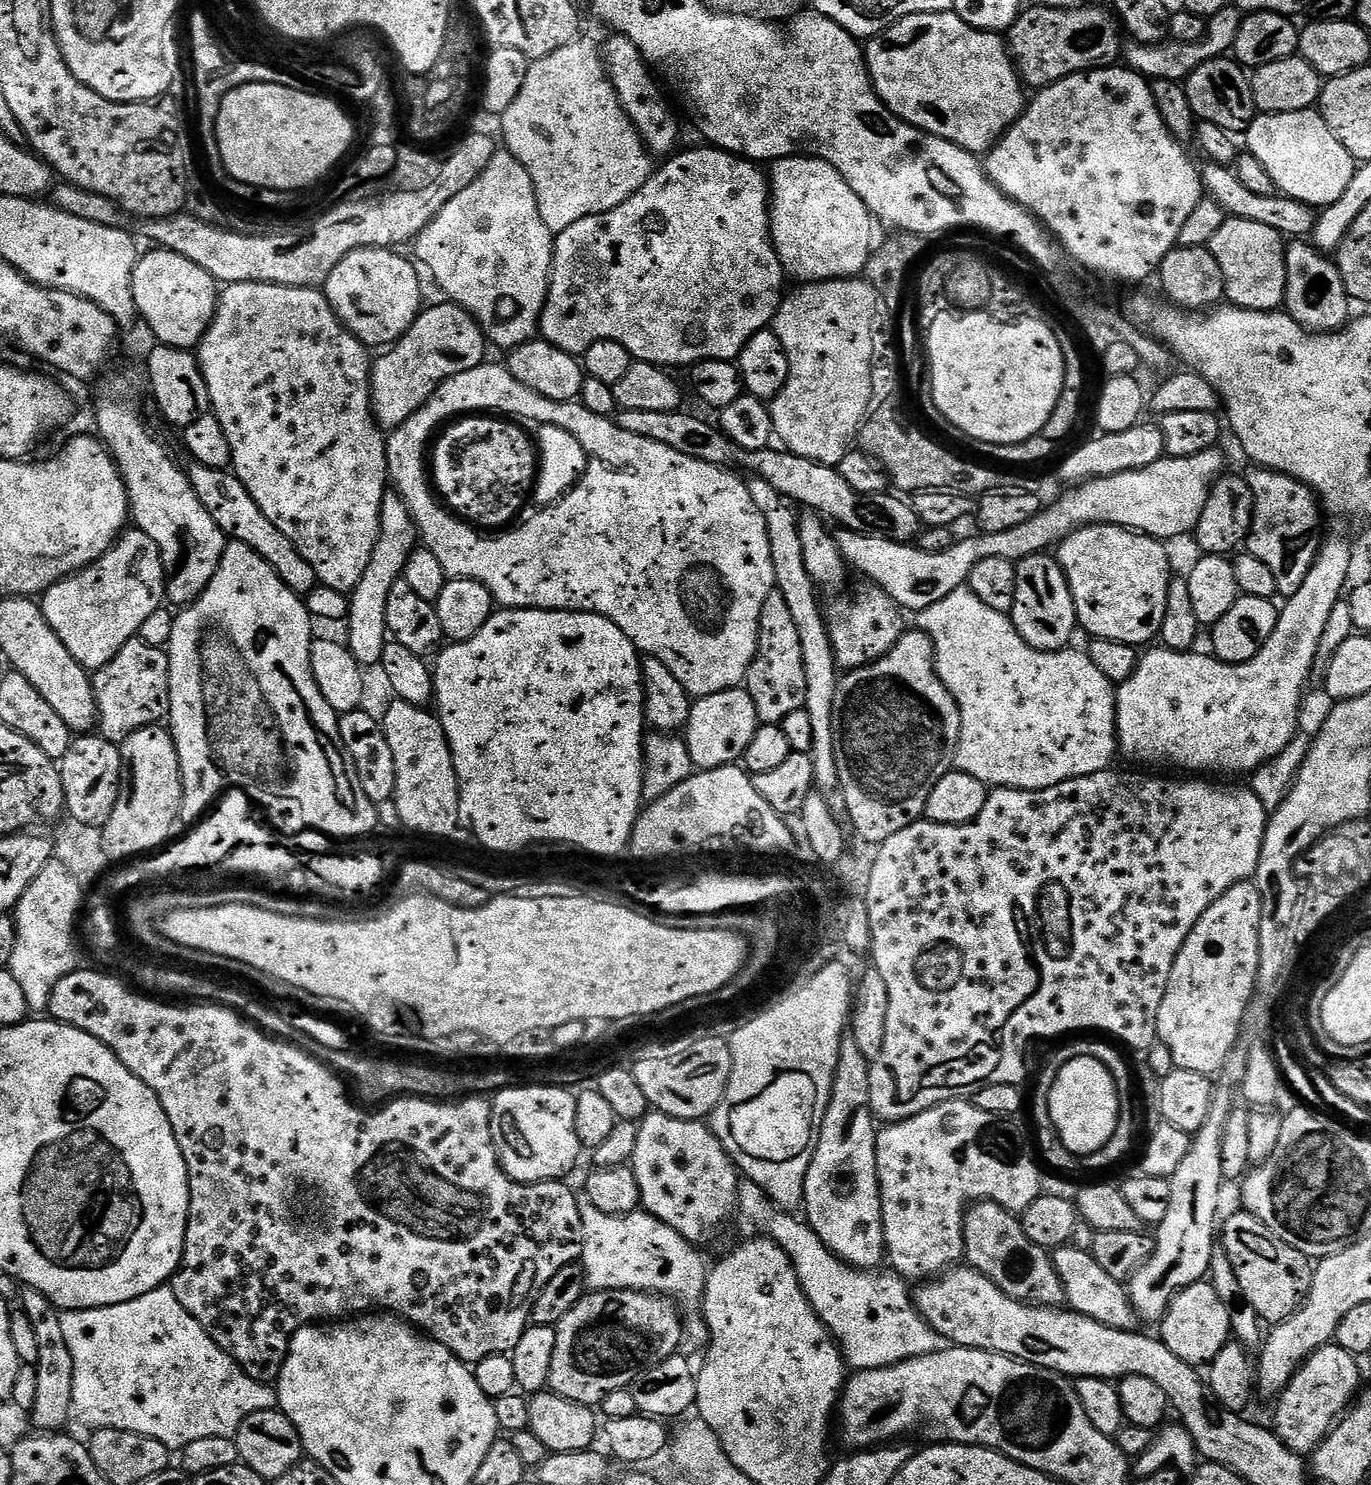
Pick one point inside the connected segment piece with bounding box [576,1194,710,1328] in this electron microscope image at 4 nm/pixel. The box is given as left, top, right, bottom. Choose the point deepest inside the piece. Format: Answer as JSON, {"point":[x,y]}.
{"point":[638,1252]}

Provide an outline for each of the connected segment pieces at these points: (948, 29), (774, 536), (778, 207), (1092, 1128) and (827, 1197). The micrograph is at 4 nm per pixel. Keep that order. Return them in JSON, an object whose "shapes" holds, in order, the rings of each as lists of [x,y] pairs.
{"shapes":[[[[955,10],[902,18],[881,35],[867,41],[866,59],[872,86],[890,112],[905,124],[929,136],[957,144],[970,153],[991,152],[1012,125],[1024,115],[1025,89],[1022,87],[1020,73],[1012,63],[1007,43],[995,32],[982,32],[966,26],[966,22],[958,18]]],[[[779,499],[763,501],[762,511],[768,518],[768,537],[770,538],[770,558],[774,562],[775,591],[786,598],[786,606],[798,626],[798,638],[802,641],[802,666],[806,666],[806,702],[804,709],[810,714],[814,729],[811,757],[814,766],[815,787],[826,798],[826,806],[836,817],[847,813],[848,806],[840,781],[836,775],[836,743],[834,742],[834,698],[842,676],[836,667],[836,655],[832,650],[832,639],[828,633],[829,621],[820,613],[818,589],[812,583],[806,570],[806,558],[802,558],[802,538],[797,513],[785,506]]],[[[788,156],[771,165],[770,172],[770,207],[768,227],[772,244],[776,248],[776,257],[789,277],[797,276],[800,282],[835,282],[856,278],[868,265],[868,258],[874,251],[872,244],[872,213],[854,190],[842,178],[834,166],[815,156]]],[[[1081,1055],[1060,1068],[1058,1078],[1050,1090],[1050,1118],[1066,1146],[1077,1158],[1103,1153],[1107,1144],[1112,1143],[1116,1127],[1120,1121],[1120,1095],[1107,1063],[1103,1059],[1096,1060],[1095,1055]]],[[[851,1034],[845,1035],[844,1040],[840,1043],[840,1053],[838,1054],[838,1066],[834,1070],[834,1082],[832,1083],[832,1093],[830,1094],[830,1102],[826,1106],[826,1114],[822,1118],[822,1126],[820,1134],[816,1137],[815,1145],[812,1149],[812,1161],[806,1170],[806,1178],[804,1179],[804,1202],[802,1205],[803,1215],[806,1217],[806,1223],[814,1229],[820,1239],[828,1249],[836,1256],[841,1256],[847,1264],[851,1264],[853,1268],[866,1268],[876,1270],[881,1267],[880,1263],[885,1263],[886,1249],[884,1247],[884,1215],[882,1214],[882,1198],[880,1197],[880,1179],[878,1178],[878,1170],[876,1169],[876,1134],[878,1131],[878,1121],[872,1114],[872,1108],[868,1105],[870,1102],[870,1070],[871,1063],[866,1058],[866,1054],[862,1054],[862,1050],[858,1047],[858,1042]]]]}

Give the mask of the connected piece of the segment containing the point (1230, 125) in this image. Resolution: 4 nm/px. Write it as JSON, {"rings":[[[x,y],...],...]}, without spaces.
{"rings":[[[1217,58],[1203,63],[1186,78],[1184,87],[1188,106],[1197,121],[1216,125],[1229,136],[1247,133],[1256,117],[1252,84],[1247,73],[1235,61]]]}

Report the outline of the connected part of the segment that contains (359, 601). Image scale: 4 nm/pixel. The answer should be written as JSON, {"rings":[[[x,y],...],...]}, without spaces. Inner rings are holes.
{"rings":[[[395,491],[385,492],[380,511],[380,533],[378,542],[374,546],[374,554],[370,554],[370,566],[366,566],[366,574],[362,574],[358,586],[350,593],[348,600],[346,647],[361,666],[380,663],[384,645],[389,639],[386,626],[386,602],[390,602],[390,590],[402,579],[406,562],[417,547],[416,521],[404,505],[404,499],[396,495]]]}

